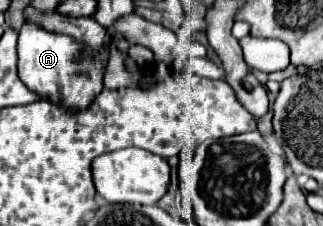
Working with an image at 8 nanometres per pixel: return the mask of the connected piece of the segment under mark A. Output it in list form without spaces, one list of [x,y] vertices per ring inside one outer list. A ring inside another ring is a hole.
[[[26,22],[18,34],[18,76],[32,92],[42,96],[44,100],[58,102],[58,106],[64,106],[70,112],[86,110],[88,104],[94,102],[94,98],[102,92],[102,76],[108,64],[109,38],[114,40],[112,45],[118,50],[128,50],[130,44],[112,31],[105,39],[104,54],[100,60],[76,60],[76,54],[80,52],[78,42],[74,42],[70,36],[52,34],[36,24]]]

